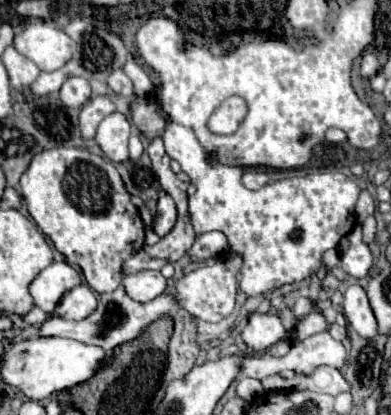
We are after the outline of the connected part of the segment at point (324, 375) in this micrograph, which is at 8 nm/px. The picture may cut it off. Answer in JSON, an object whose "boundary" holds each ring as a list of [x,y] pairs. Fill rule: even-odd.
{"boundary":[[[320,366],[308,376],[296,374],[290,380],[284,380],[280,376],[270,376],[264,380],[264,384],[266,384],[266,390],[314,390],[314,392],[326,392],[332,396],[352,390],[352,386],[346,382],[340,370],[330,366]]]}

